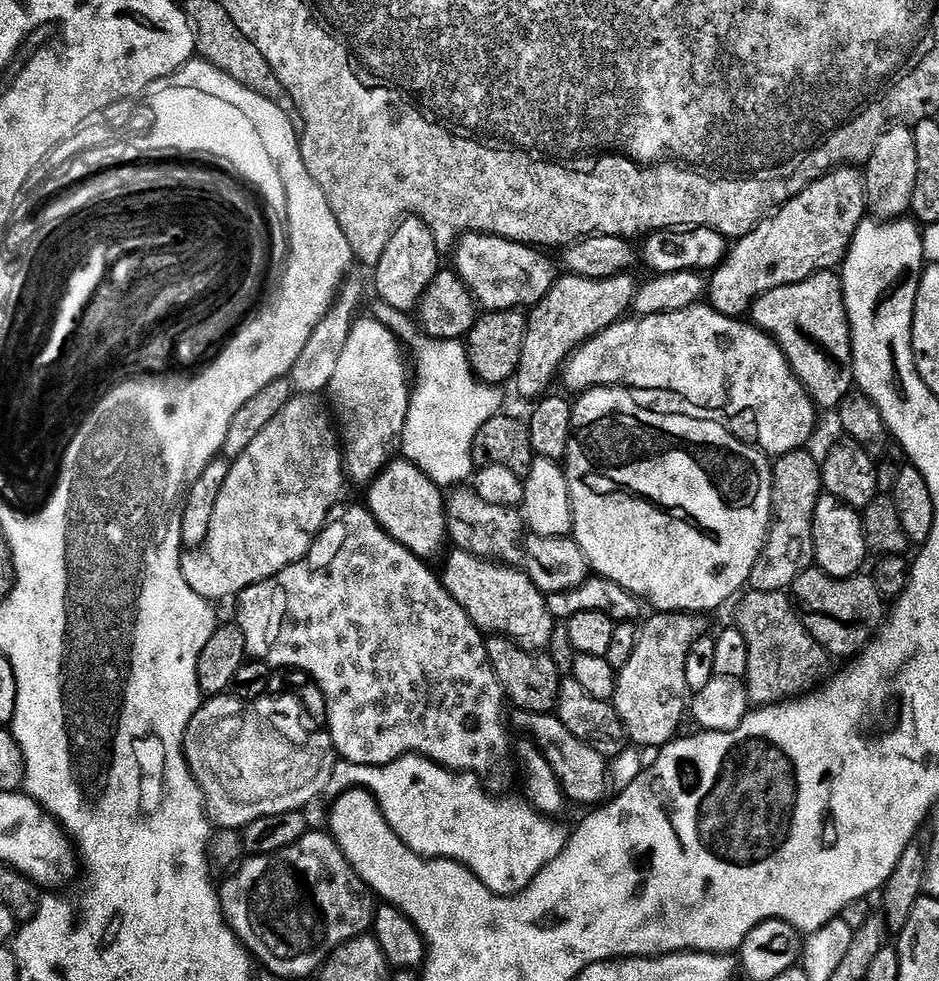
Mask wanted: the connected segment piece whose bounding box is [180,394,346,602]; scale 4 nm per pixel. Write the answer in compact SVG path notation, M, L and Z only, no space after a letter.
M300 394L289 400L274 422L255 433L248 440L243 454L231 461L218 502L214 502L208 539L200 549L180 557L182 578L186 578L190 590L203 600L217 602L228 600L231 596L233 599L250 586L277 576L312 549L316 537L333 515L332 507L339 502L346 485L346 469L342 444L329 405L321 400L312 394Z

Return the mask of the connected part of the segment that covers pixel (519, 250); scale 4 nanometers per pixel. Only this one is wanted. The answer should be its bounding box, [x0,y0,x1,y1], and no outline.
[454,232,558,312]

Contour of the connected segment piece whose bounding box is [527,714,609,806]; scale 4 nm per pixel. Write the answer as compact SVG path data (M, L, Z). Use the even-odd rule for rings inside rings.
M529 715L527 720L528 732L534 739L540 740L540 748L544 751L542 759L552 767L552 773L560 783L561 793L565 797L568 795L576 804L599 805L605 799L604 791L608 788L609 761L606 757L598 754L598 750L590 750L585 740L574 738L574 734L570 734L570 730L566 730L566 726L560 721L559 715Z

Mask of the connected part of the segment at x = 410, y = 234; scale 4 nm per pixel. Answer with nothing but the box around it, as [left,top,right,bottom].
[374,218,442,312]

